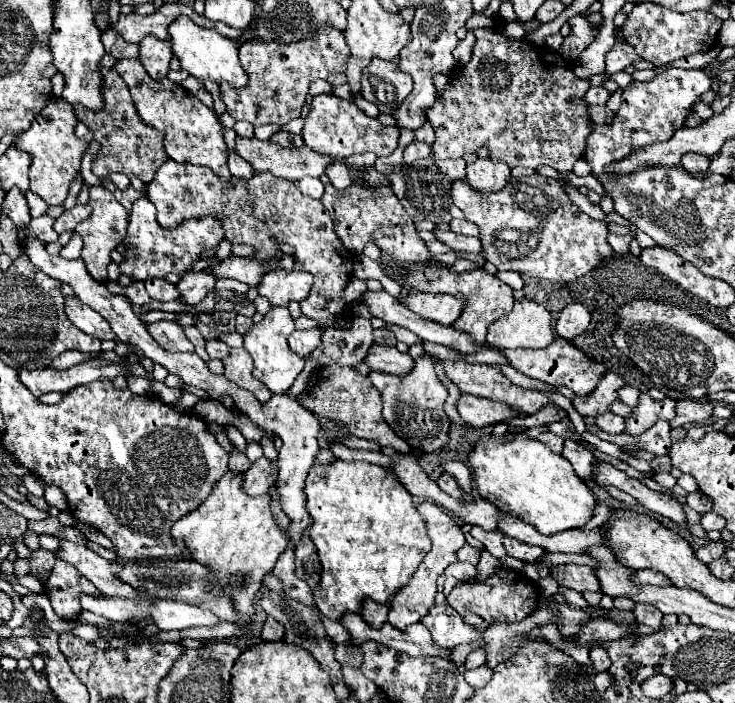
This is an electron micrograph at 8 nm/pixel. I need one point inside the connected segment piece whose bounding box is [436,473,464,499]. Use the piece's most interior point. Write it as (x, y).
(446, 482)

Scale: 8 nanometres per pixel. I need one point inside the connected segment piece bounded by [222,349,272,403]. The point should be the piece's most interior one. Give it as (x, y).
(238, 367)

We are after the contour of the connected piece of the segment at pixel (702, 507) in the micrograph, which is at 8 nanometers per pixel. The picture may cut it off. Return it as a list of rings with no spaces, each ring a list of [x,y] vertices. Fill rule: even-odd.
[[[694,491],[694,493],[690,493],[690,495],[686,497],[686,503],[688,503],[692,509],[696,509],[698,513],[706,513],[706,511],[710,511],[710,509],[712,509],[712,503],[710,503],[710,499],[708,499],[706,495],[702,495],[700,491]]]

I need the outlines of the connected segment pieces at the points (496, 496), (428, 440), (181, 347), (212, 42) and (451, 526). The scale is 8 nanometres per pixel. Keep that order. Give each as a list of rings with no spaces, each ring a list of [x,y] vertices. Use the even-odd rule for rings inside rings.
[[[486,435],[468,457],[474,471],[476,491],[504,511],[534,525],[542,535],[554,535],[566,529],[584,527],[598,503],[592,489],[574,473],[568,459],[552,453],[538,439],[526,435]]]
[[[422,355],[414,359],[414,367],[408,375],[390,375],[390,373],[376,373],[370,375],[372,385],[382,395],[382,415],[384,421],[394,429],[398,437],[402,437],[410,447],[426,453],[434,453],[448,443],[448,429],[450,419],[444,413],[444,401],[448,397],[448,389],[436,375],[436,359],[430,355]]]
[[[160,321],[146,325],[152,339],[166,351],[194,351],[194,345],[184,335],[184,329],[176,321]]]
[[[178,17],[168,27],[170,39],[172,39],[172,51],[180,59],[180,65],[184,71],[188,71],[196,79],[212,79],[216,83],[230,83],[232,87],[246,87],[248,75],[242,71],[240,59],[238,59],[238,45],[222,35],[218,35],[212,29],[202,29],[194,25],[188,17]]]
[[[422,501],[422,503],[418,503],[418,511],[422,513],[422,517],[428,523],[428,537],[432,541],[432,549],[426,553],[424,561],[418,565],[418,569],[412,575],[410,583],[406,587],[402,587],[402,591],[398,591],[398,595],[394,595],[394,599],[392,599],[392,607],[390,607],[390,613],[388,613],[388,623],[392,623],[400,631],[404,631],[412,623],[418,623],[426,615],[426,611],[434,605],[438,575],[442,575],[444,569],[450,563],[456,561],[456,551],[466,543],[464,533],[460,529],[460,525],[456,523],[456,519],[446,515],[436,503]]]

